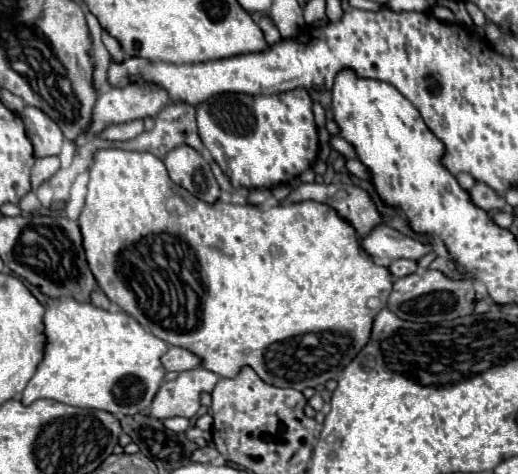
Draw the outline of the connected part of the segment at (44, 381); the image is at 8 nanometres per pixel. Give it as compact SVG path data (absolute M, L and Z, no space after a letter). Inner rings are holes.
M60 301L44 313L44 357L22 391L22 405L36 399L54 399L74 407L102 409L112 415L136 415L150 407L164 369L160 357L168 345L146 331L134 317L114 309L104 311L90 303Z

